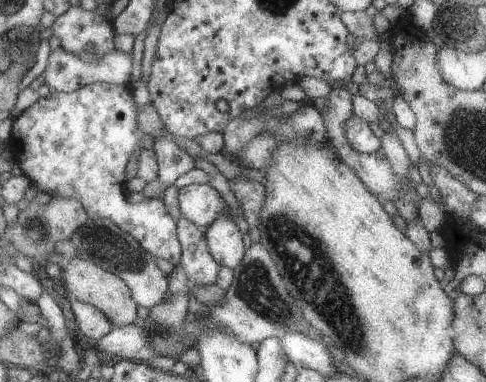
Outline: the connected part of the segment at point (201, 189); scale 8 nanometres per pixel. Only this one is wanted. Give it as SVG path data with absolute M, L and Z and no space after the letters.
M191 184L179 191L179 201L181 202L181 211L183 216L194 221L202 229L210 228L218 217L234 217L238 227L243 233L248 234L251 226L248 221L236 213L226 199L222 197L220 191L216 191L212 185Z

